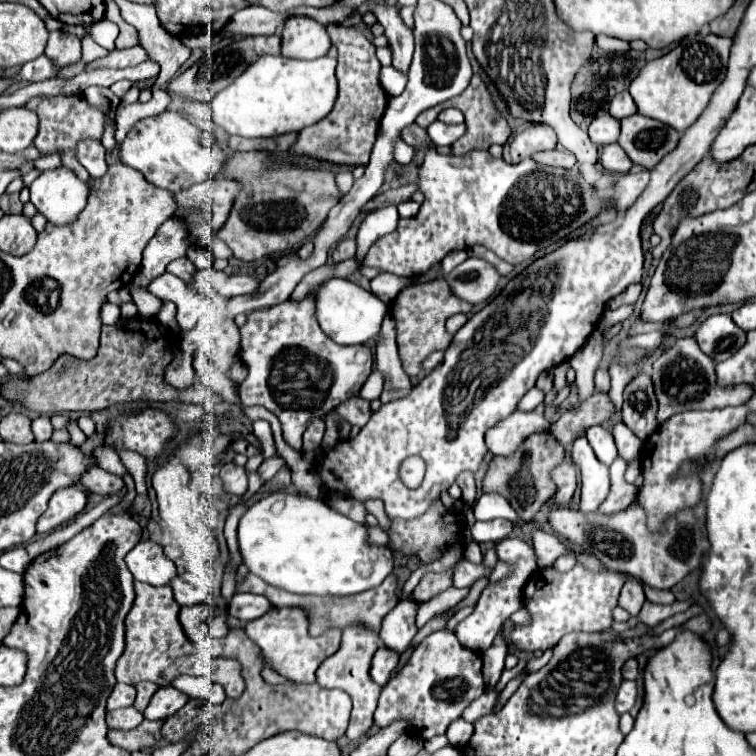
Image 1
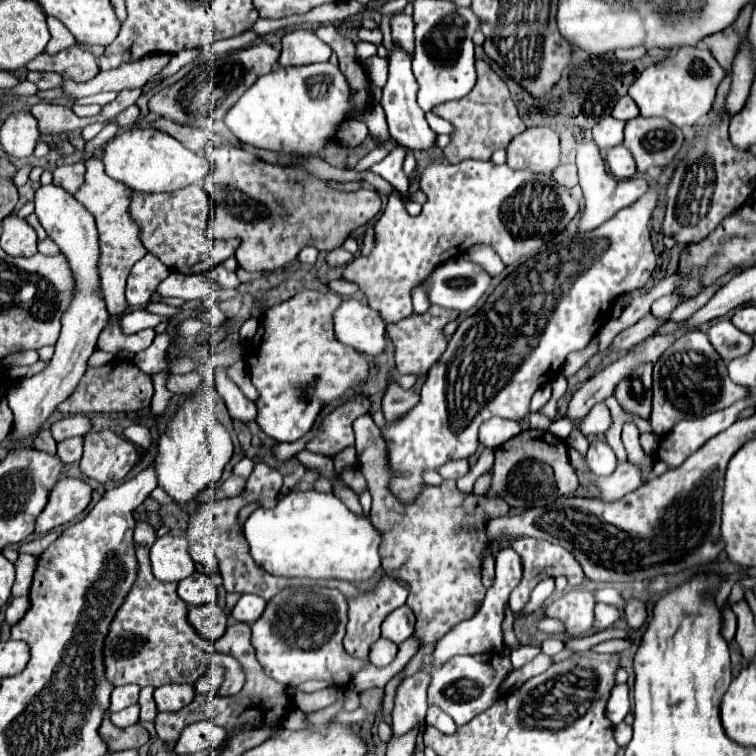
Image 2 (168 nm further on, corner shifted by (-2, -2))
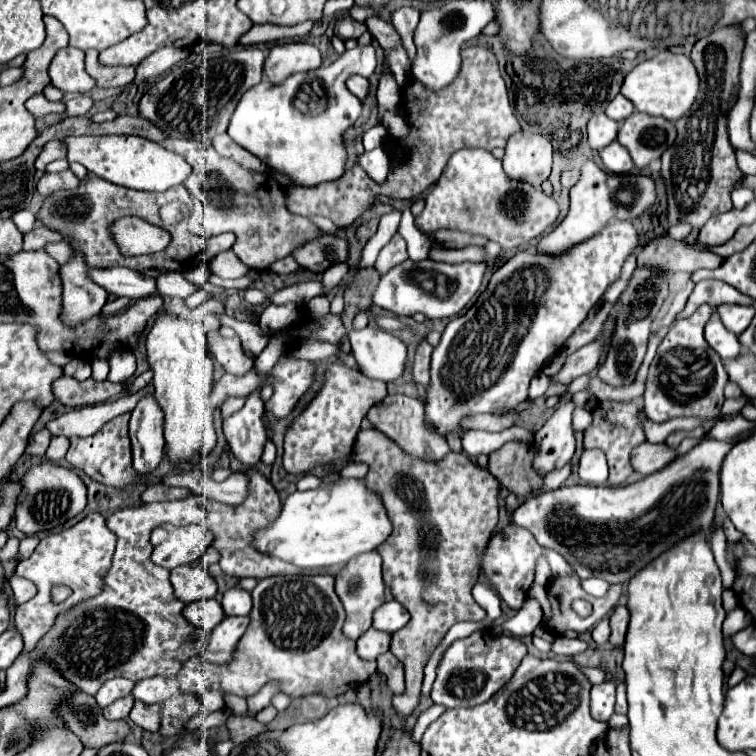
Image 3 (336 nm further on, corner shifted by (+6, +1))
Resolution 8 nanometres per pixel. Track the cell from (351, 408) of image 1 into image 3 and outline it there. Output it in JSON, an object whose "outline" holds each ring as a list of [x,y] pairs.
{"outline":[[[369,428],[359,430],[353,452],[349,462],[367,464],[369,472],[365,476],[365,484],[371,492],[381,496],[381,502],[387,510],[387,516],[393,524],[391,536],[377,548],[379,556],[383,558],[383,580],[391,588],[393,598],[403,604],[411,620],[391,638],[391,652],[403,662],[405,666],[405,694],[393,696],[393,708],[397,716],[407,720],[417,704],[419,704],[419,690],[423,680],[423,668],[427,664],[427,652],[431,652],[447,634],[447,630],[463,620],[483,620],[485,610],[473,600],[471,588],[479,580],[479,560],[487,548],[487,542],[497,526],[497,504],[499,504],[499,482],[491,476],[489,470],[481,470],[477,464],[469,462],[465,454],[447,456],[447,460],[437,462],[421,462],[403,454],[397,444],[387,440],[383,432]]]}

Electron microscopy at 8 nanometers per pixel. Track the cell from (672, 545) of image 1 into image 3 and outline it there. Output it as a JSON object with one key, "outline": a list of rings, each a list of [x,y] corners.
{"outline":[[[739,436],[725,440],[705,438],[691,452],[677,456],[673,462],[669,462],[663,470],[627,486],[609,488],[609,486],[577,484],[569,488],[563,486],[559,490],[551,490],[537,498],[529,498],[513,512],[513,524],[527,528],[537,538],[539,544],[559,552],[571,564],[571,568],[575,568],[575,574],[581,580],[597,576],[611,584],[627,582],[639,570],[643,570],[647,564],[659,558],[663,552],[671,550],[681,540],[701,530],[711,530],[715,520],[715,506],[719,500],[717,484],[719,484],[721,460],[735,442],[739,442]]]}

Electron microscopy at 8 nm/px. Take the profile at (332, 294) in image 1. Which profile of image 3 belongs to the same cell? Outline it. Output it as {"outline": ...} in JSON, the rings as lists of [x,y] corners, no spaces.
{"outline":[[[351,328],[347,336],[353,356],[365,376],[393,382],[403,374],[407,348],[401,340],[393,338],[389,332],[379,332],[375,328]]]}

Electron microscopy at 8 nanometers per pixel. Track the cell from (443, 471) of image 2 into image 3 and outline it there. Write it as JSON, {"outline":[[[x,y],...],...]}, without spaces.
{"outline":[[[399,394],[399,396],[391,396],[387,402],[389,404],[373,406],[369,410],[367,418],[377,430],[381,430],[395,444],[399,444],[399,448],[403,452],[409,452],[411,456],[415,456],[415,458],[419,458],[423,462],[439,462],[451,452],[445,438],[435,436],[435,432],[427,432],[427,428],[423,428],[423,402],[421,400]]]}

